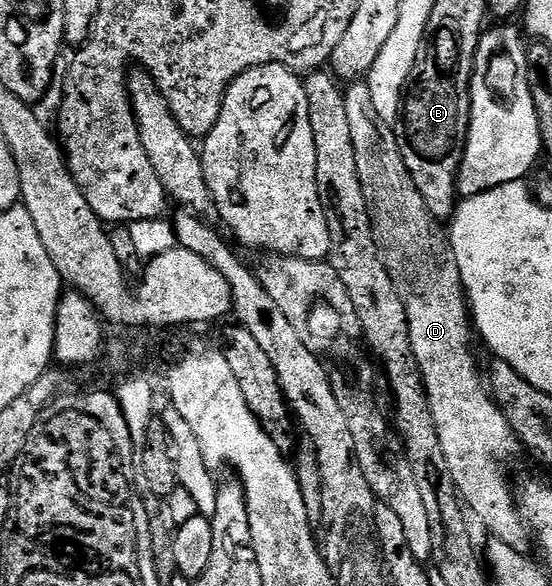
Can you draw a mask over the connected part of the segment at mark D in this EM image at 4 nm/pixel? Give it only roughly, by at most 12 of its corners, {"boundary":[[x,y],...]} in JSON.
{"boundary":[[363,81],[344,88],[375,245],[403,301],[460,502],[531,535],[523,448],[469,348],[471,308]]}

